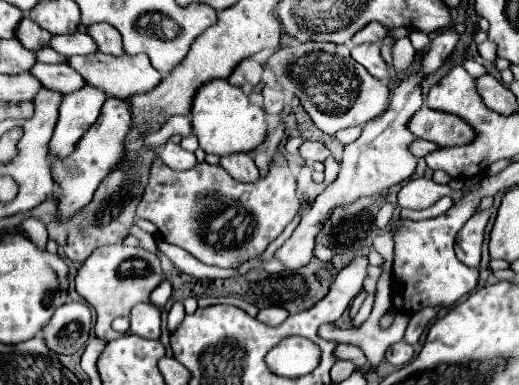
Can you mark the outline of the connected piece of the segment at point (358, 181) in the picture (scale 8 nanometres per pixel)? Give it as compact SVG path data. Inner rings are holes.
M446 29L446 31L438 33L432 39L430 47L426 51L422 51L420 69L416 73L412 73L408 79L404 79L392 91L392 101L390 101L388 111L382 117L366 123L360 139L356 139L354 143L344 147L338 177L316 197L312 209L302 217L302 221L296 227L296 231L292 233L292 237L276 251L276 257L288 269L300 269L300 267L308 265L308 261L314 255L316 235L318 235L322 223L332 215L332 211L336 207L346 205L346 203L354 203L354 199L360 199L360 197L366 197L366 195L380 195L386 189L390 189L392 185L404 183L406 179L410 179L414 175L414 171L416 171L416 157L408 151L408 143L414 139L414 135L406 129L406 123L424 105L422 81L442 67L444 59L452 53L456 41L458 41L458 33L454 29Z

